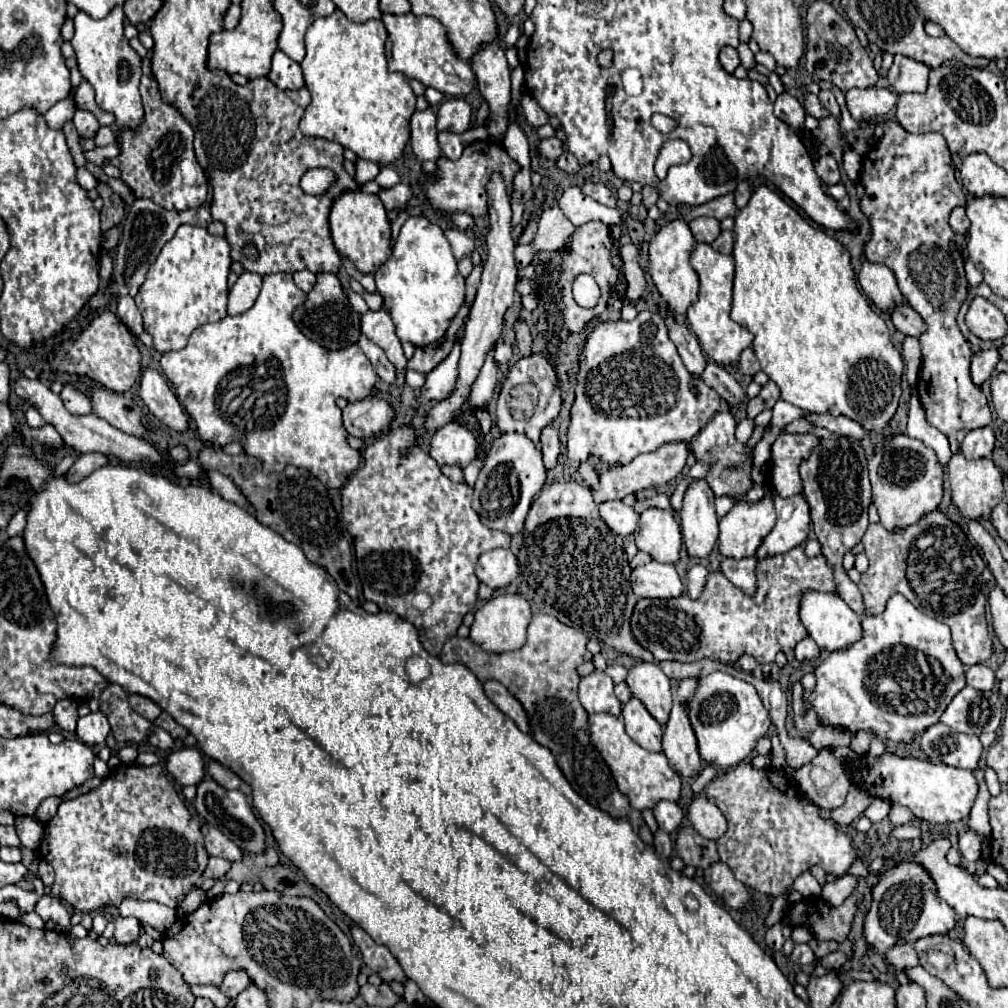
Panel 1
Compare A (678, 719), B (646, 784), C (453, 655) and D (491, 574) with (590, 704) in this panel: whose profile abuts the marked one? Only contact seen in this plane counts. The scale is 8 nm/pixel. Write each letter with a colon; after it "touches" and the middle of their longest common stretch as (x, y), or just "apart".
A: apart
B: touches (606, 712)
C: touches (579, 699)
D: apart

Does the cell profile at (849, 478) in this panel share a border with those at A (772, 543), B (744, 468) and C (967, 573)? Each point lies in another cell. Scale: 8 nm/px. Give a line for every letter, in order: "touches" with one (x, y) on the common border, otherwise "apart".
A: touches (809, 511)
B: apart
C: touches (862, 597)

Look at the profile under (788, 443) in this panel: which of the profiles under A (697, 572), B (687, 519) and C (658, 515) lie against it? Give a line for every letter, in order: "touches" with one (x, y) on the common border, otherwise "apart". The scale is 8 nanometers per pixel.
A: apart
B: apart
C: apart

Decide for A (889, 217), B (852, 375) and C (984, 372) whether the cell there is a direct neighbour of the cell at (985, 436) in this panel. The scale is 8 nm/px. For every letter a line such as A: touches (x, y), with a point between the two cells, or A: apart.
A: touches (971, 430)
B: apart
C: apart

